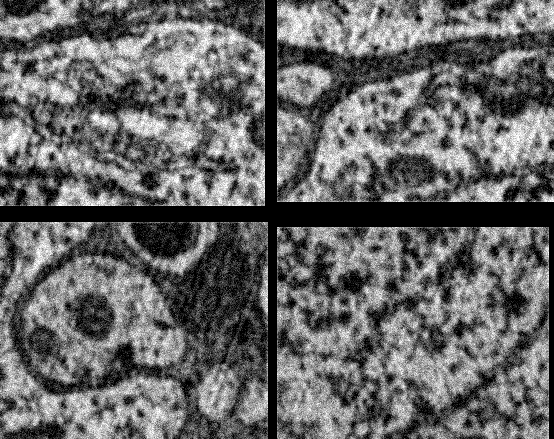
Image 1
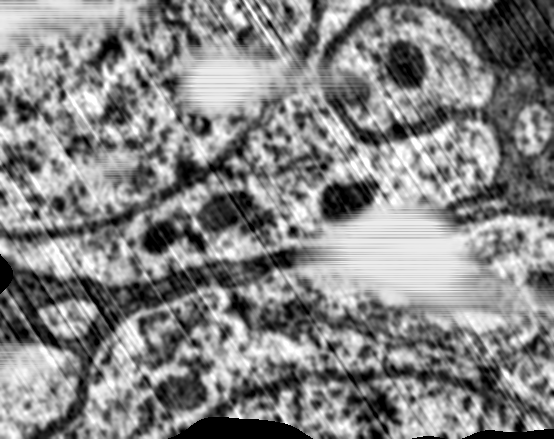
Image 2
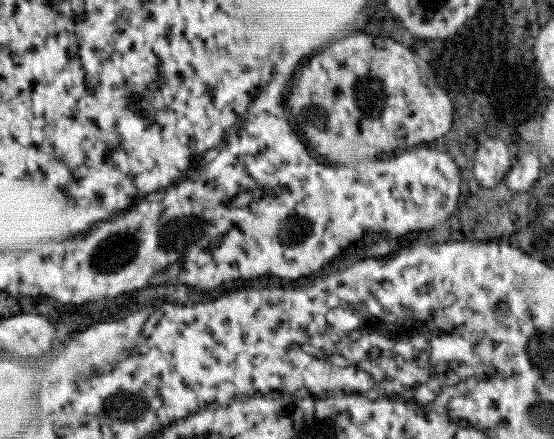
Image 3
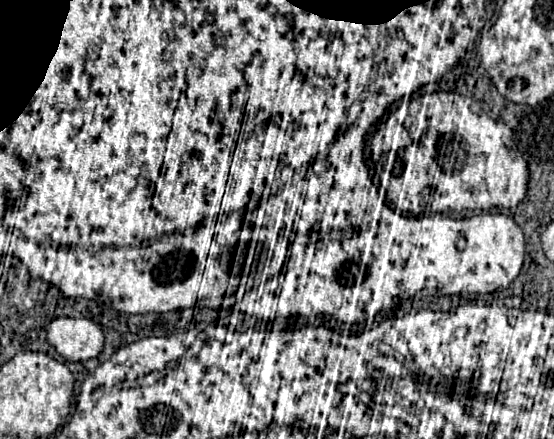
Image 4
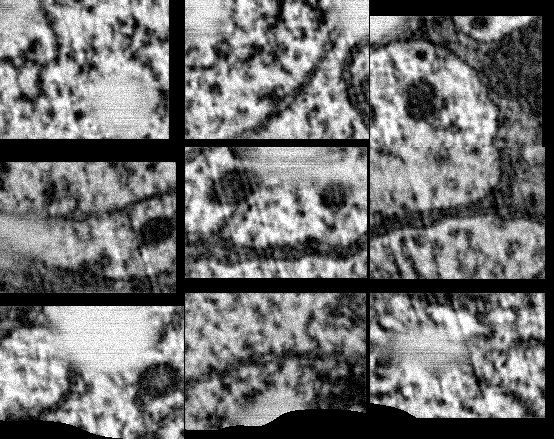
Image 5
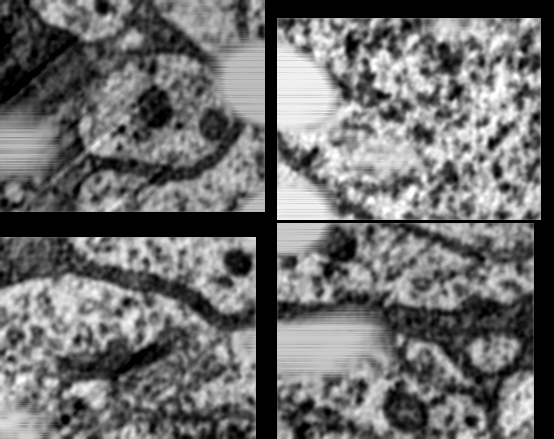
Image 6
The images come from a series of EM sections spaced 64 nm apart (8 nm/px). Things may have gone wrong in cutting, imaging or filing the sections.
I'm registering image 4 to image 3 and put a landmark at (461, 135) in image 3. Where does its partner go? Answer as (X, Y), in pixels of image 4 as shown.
(535, 202)

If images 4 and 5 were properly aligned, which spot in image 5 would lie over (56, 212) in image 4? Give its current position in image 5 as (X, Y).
(35, 184)

